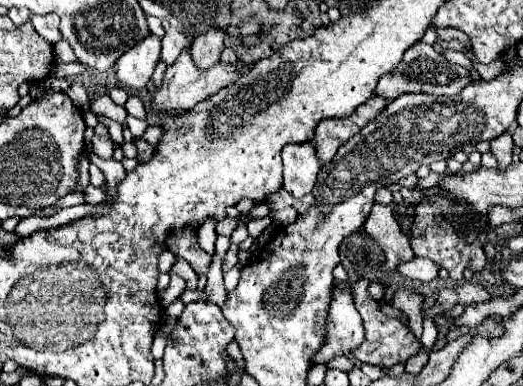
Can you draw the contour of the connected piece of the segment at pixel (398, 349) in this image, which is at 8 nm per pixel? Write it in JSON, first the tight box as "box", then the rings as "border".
{"box":[351,279,419,367],"border":[[[359,279],[351,287],[351,295],[353,295],[357,311],[363,317],[363,325],[365,325],[365,341],[353,351],[355,359],[359,359],[361,363],[371,363],[371,365],[379,365],[379,367],[391,367],[395,363],[405,363],[413,353],[417,353],[419,343],[413,337],[413,333],[407,327],[395,327],[395,319],[383,313],[381,301],[377,301],[377,299],[373,299],[369,295],[367,283],[363,283]]]}

